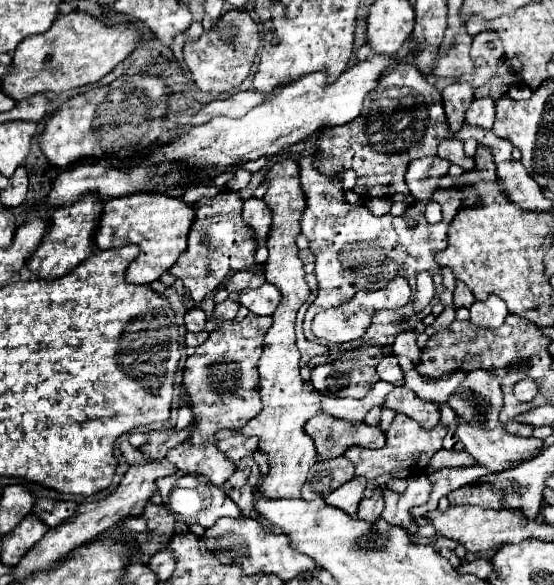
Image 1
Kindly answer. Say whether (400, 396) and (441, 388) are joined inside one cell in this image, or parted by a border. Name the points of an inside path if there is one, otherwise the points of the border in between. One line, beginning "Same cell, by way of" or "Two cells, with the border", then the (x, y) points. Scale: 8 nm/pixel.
Two cells, with the border (404, 386), (408, 387), (411, 391), (413, 391), (413, 393), (416, 393), (419, 399), (430, 401), (431, 403), (434, 403), (438, 406)

